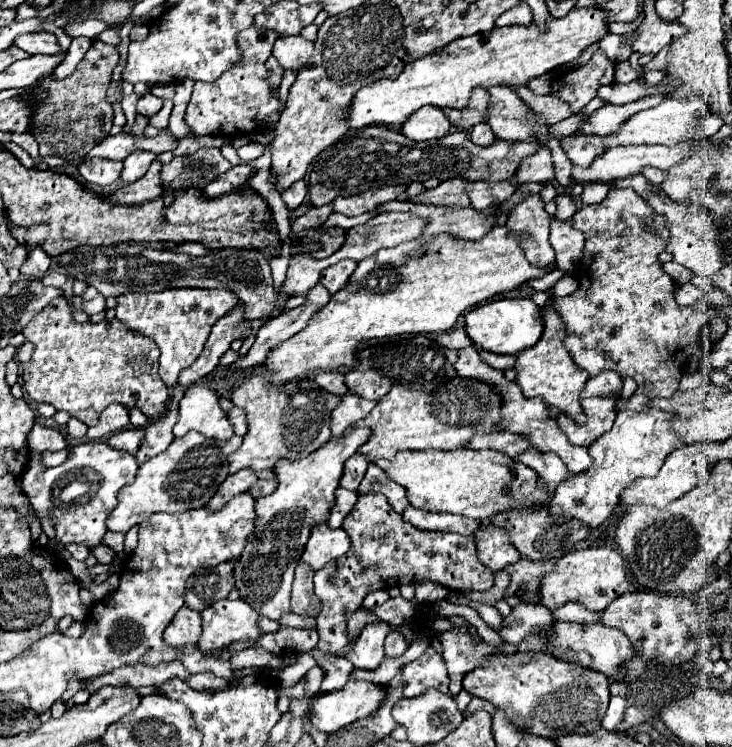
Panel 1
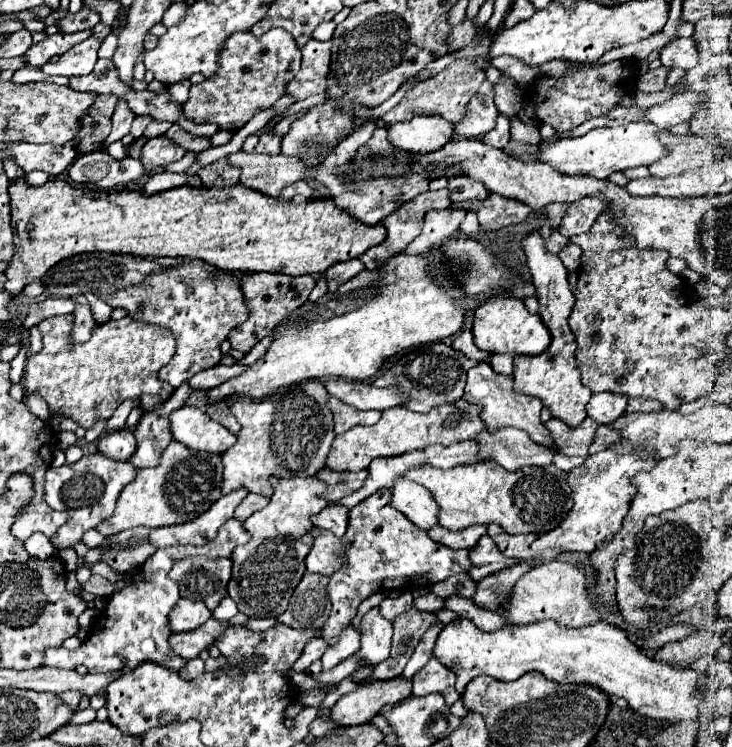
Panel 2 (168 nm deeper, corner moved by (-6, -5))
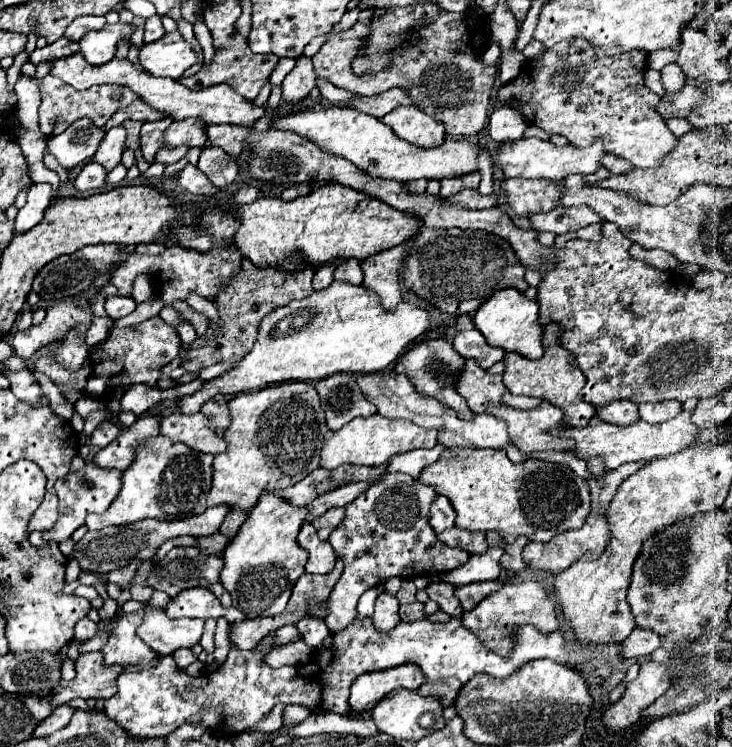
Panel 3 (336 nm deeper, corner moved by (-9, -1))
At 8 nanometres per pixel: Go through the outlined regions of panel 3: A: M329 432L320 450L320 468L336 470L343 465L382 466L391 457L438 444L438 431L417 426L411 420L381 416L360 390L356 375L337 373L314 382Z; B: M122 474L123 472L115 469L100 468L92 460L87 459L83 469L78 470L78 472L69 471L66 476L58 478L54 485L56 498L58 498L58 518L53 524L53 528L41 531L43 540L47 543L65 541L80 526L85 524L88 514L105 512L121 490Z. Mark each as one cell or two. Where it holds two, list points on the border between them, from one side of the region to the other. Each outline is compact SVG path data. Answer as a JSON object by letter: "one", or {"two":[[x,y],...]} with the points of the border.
{"A":{"two":[[377,413],[355,417],[338,429],[329,431]]},"B":"one"}

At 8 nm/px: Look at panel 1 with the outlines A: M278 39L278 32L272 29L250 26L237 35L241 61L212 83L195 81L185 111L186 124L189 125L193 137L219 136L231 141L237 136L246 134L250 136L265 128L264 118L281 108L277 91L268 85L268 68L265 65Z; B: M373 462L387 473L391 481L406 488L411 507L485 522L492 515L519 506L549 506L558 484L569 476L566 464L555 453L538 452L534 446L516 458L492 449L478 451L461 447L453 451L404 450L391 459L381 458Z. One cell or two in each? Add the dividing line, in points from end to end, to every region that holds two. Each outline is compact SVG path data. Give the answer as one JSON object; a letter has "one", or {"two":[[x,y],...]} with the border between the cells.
{"A":"one","B":{"two":[[514,458],[515,461],[529,466],[542,481],[543,485],[553,492]]}}

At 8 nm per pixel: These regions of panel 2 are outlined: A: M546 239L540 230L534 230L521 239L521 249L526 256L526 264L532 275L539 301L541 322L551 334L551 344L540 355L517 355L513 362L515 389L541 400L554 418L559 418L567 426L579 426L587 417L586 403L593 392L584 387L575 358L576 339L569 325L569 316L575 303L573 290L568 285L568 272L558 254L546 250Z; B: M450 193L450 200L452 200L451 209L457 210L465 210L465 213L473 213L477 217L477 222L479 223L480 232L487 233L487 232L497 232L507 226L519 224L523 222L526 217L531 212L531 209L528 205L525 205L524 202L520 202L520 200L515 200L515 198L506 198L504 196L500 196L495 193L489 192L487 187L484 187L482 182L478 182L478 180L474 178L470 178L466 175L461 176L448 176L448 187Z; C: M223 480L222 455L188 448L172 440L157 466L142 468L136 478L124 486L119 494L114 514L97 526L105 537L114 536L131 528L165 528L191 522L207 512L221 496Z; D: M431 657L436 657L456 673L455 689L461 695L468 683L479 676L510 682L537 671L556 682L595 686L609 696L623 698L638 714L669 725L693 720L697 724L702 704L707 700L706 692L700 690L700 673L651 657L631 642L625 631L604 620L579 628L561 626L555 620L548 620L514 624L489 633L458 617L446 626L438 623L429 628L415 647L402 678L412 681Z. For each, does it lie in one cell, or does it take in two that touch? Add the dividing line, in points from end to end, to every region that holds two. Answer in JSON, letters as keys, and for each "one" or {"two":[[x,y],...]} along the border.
{"A":"one","B":{"two":[[490,192],[482,200],[455,201],[453,203]]},"C":"one","D":{"two":[[444,625],[434,642],[433,656]]}}

